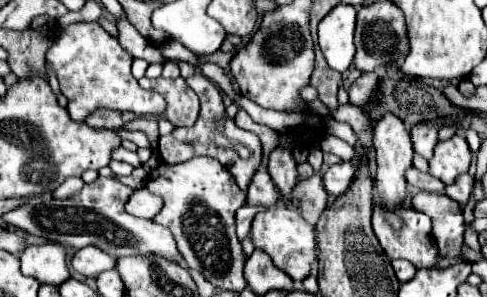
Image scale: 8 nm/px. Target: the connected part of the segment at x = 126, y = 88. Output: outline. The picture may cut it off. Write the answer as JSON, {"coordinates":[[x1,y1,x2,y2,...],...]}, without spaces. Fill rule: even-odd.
{"coordinates":[[97,22,69,24,57,30,45,60,55,72,61,92,69,100,69,116,73,120,85,120,97,108,133,112,137,116,159,116,165,110,163,96,143,90,137,84,131,74,133,58,119,46,117,38,109,36]]}

